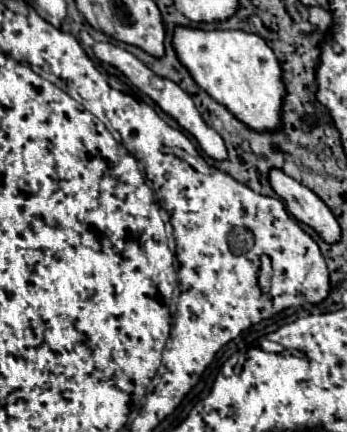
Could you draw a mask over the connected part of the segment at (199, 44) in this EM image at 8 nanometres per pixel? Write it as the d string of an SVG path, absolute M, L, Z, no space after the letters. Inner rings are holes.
M178 26L174 50L192 72L194 82L250 130L280 130L280 106L284 100L282 66L272 48L258 36L242 30L192 30Z

